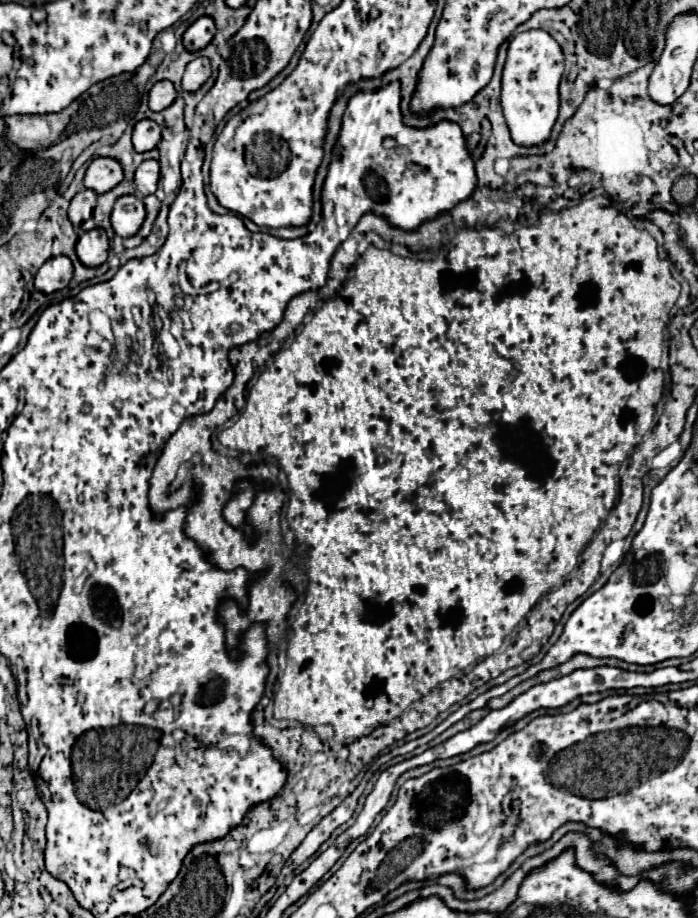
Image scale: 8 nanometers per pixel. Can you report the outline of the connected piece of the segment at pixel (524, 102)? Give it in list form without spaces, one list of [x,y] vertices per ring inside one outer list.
[[[540,29],[518,33],[508,47],[508,57],[502,75],[502,109],[512,135],[520,147],[536,147],[550,139],[558,119],[558,85],[564,73],[564,55],[560,45]]]

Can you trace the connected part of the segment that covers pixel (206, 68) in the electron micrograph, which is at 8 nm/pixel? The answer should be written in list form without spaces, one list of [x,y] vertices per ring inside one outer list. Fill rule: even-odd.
[[[198,57],[192,63],[188,63],[186,73],[182,77],[182,89],[184,91],[198,91],[210,75],[212,75],[210,59],[208,57]]]

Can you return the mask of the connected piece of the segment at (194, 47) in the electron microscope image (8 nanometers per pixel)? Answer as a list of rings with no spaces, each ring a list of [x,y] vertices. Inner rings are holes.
[[[200,17],[196,23],[192,23],[186,29],[182,43],[184,43],[186,51],[200,51],[214,39],[214,33],[216,33],[214,19],[212,17]]]

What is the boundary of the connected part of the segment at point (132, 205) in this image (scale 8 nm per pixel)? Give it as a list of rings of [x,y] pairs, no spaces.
[[[124,195],[116,201],[112,209],[112,227],[118,237],[126,239],[140,231],[144,217],[146,217],[146,211],[144,211],[142,199],[136,195]]]

